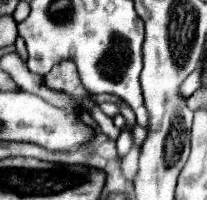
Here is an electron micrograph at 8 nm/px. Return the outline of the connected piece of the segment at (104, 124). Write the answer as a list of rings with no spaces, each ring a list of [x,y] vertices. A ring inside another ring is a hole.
[[[96,106],[94,108],[94,112],[92,112],[92,118],[100,124],[100,128],[102,128],[102,132],[110,138],[110,140],[118,140],[118,136],[120,136],[120,128],[116,128],[114,126],[114,122],[108,118],[108,116],[104,116],[102,112],[100,112],[100,108]]]

